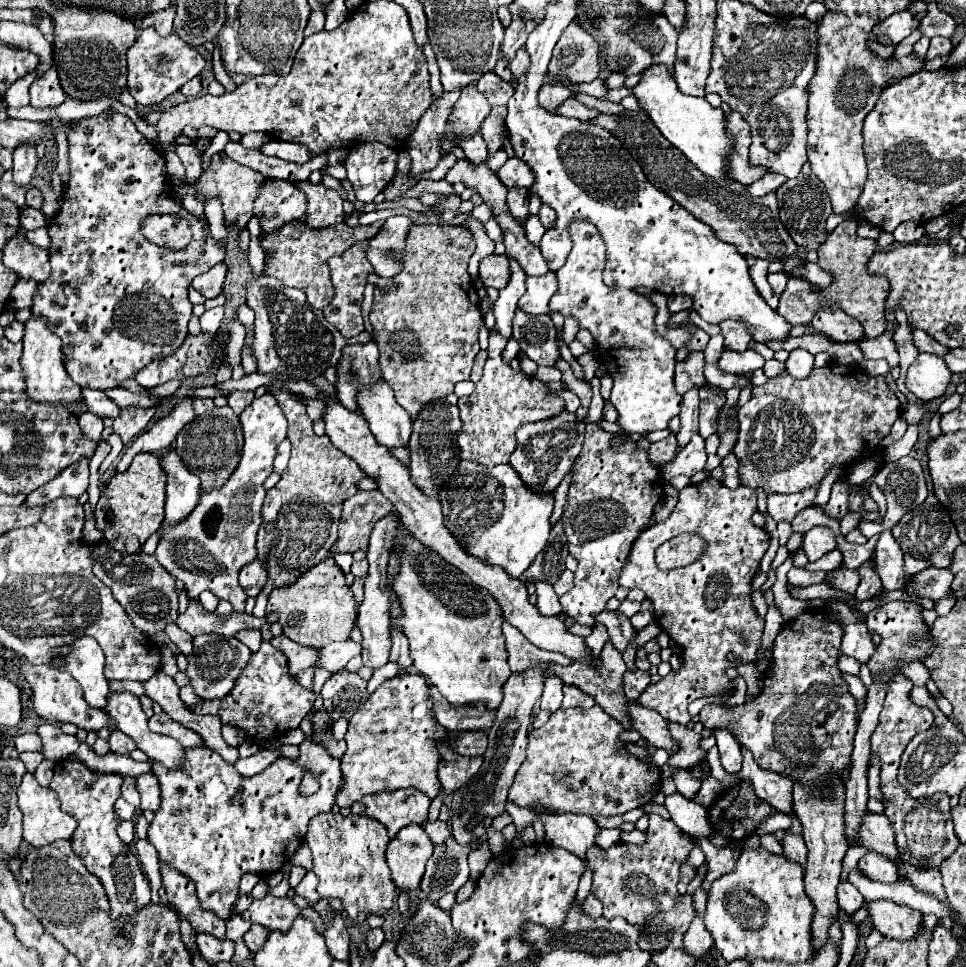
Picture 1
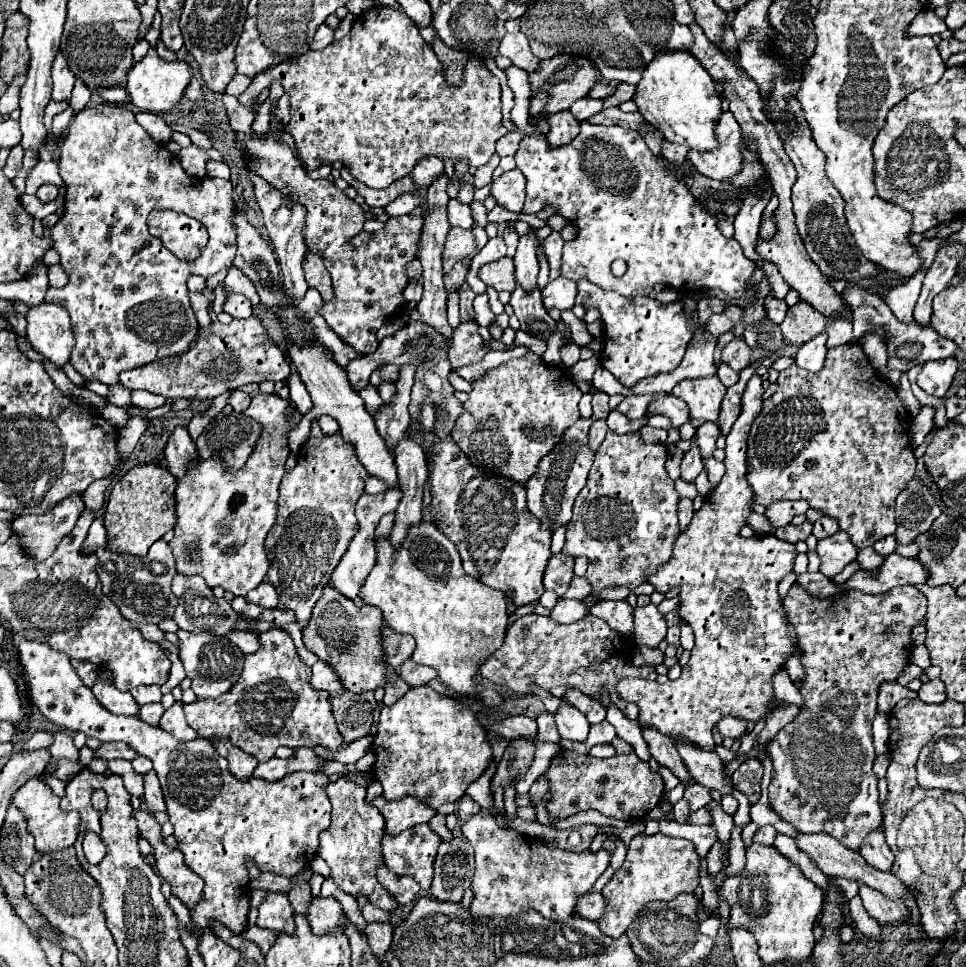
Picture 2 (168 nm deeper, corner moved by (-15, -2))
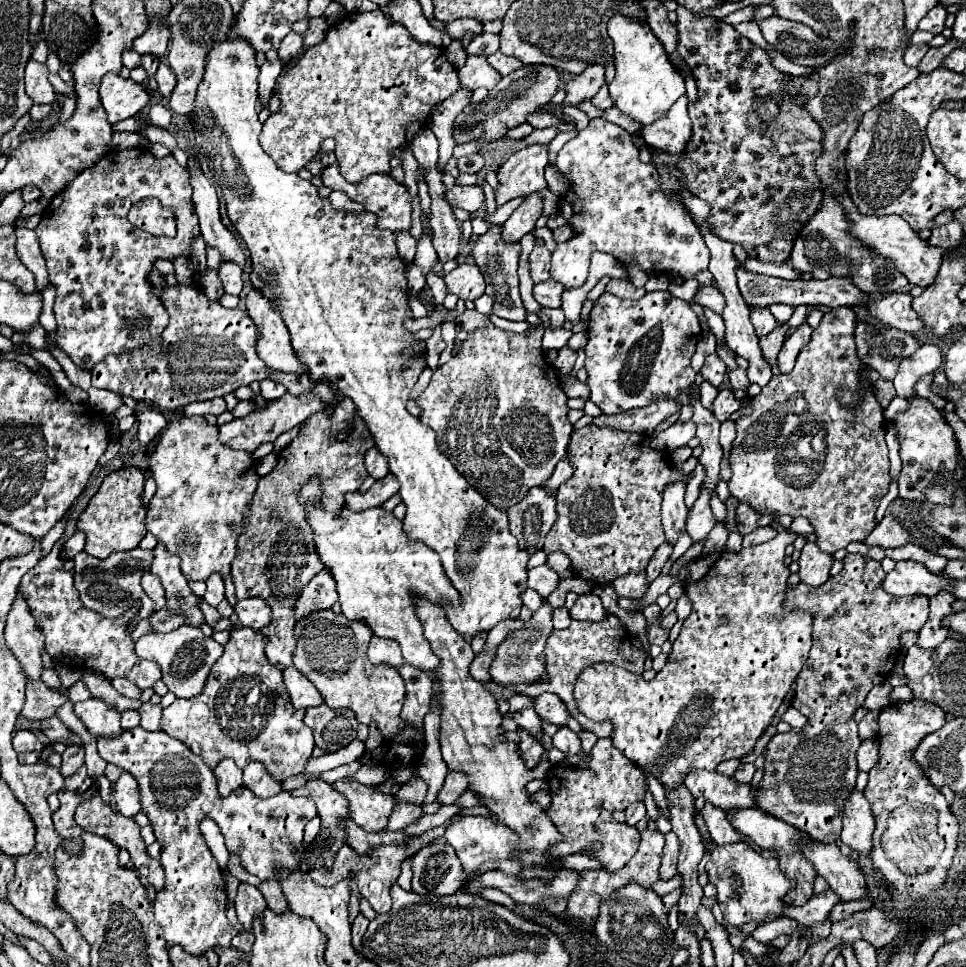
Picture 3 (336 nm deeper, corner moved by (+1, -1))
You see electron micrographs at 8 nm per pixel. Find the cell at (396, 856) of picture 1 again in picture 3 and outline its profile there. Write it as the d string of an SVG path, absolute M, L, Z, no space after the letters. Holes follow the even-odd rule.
M352 819L344 821L344 829L348 829L348 841L346 841L346 845L350 845L360 855L370 853L380 843L396 843L396 845L400 845L400 843L404 843L408 839L402 831L396 831L396 833L388 833L388 831L366 833L358 825L354 825Z

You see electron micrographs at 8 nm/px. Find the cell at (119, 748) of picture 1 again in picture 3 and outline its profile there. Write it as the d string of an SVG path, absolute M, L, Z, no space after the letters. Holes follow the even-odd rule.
M68 745L66 751L62 753L62 765L60 765L60 775L70 777L76 773L76 769L84 763L84 749L78 745Z

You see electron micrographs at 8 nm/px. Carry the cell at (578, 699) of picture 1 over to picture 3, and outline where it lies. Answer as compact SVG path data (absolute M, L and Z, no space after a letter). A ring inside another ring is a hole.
M554 693L538 695L534 699L534 711L538 713L540 721L548 721L548 723L562 723L562 725L566 725L566 721L570 719L568 709L564 707L564 703Z

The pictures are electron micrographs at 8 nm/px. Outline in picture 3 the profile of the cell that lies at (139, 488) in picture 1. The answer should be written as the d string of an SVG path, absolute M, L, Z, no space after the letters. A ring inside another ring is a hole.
M124 467L120 471L106 475L98 493L90 499L88 507L76 521L78 531L86 533L84 551L88 555L106 559L110 553L132 551L134 547L138 547L138 543L146 535L146 525L144 525L146 511L140 505L142 489L144 489L144 473L136 467Z

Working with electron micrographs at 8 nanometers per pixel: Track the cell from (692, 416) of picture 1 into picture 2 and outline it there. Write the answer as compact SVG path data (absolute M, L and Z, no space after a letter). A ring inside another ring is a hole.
M696 436L690 438L690 450L684 452L680 468L682 468L682 478L688 482L694 482L694 478L702 472L702 454L700 448L696 448Z

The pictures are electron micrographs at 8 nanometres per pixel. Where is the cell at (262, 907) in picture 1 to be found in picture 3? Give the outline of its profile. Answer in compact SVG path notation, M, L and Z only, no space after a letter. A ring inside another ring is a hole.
M240 883L236 891L236 899L234 899L234 909L236 909L238 921L244 925L246 931L250 931L254 915L260 915L266 909L266 901L254 885Z

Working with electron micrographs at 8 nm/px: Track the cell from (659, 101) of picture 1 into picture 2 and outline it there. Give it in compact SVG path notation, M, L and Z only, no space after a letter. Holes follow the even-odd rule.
M660 52L646 66L642 80L636 86L634 102L644 120L664 132L664 138L682 144L688 150L710 152L720 146L716 136L718 118L722 114L720 96L714 92L712 76L688 52Z

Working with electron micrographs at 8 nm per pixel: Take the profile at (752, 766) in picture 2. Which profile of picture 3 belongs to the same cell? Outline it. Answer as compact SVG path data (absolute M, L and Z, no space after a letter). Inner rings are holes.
M746 763L746 765L742 765L742 767L736 771L736 775L734 775L732 779L738 781L738 783L750 783L752 777L754 777L754 773L756 773L756 767L754 767L752 763Z

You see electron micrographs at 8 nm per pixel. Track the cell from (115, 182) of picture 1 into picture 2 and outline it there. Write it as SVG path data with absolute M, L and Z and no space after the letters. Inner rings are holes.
M108 102L90 104L74 114L68 126L68 136L62 142L58 166L60 176L66 182L66 210L52 228L52 240L54 248L60 252L60 264L68 274L68 284L62 288L50 288L46 292L46 302L62 306L70 314L76 340L70 364L90 382L98 380L108 386L118 386L120 372L180 354L188 350L196 338L200 326L190 306L186 280L192 274L212 276L220 270L232 268L232 258L236 256L236 230L232 230L232 184L222 178L200 178L198 182L188 176L182 170L178 156L174 156L164 144L154 142L136 122L130 108ZM152 210L192 214L208 228L208 246L194 262L178 260L158 238L148 234L146 220Z

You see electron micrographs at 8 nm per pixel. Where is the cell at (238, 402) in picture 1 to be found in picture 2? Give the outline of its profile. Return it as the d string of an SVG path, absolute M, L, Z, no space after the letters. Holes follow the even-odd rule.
M236 388L234 394L230 396L228 404L230 404L236 412L244 412L244 410L250 406L250 400L252 400L252 398L250 398L242 388Z

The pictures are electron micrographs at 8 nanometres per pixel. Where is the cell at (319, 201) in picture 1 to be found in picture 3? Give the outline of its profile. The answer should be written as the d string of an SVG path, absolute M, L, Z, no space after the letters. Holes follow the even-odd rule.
M226 35L224 41L216 43L208 51L204 77L196 91L190 121L196 145L214 173L212 183L222 191L226 215L234 233L250 251L250 281L254 289L270 299L272 307L282 313L282 321L288 325L292 337L292 349L296 349L296 355L304 361L310 379L326 381L336 389L336 395L344 395L356 405L356 411L368 425L376 447L388 459L390 471L400 481L400 497L406 505L404 529L408 537L426 543L440 555L446 575L460 593L460 607L444 605L448 623L462 637L474 637L478 633L488 633L504 619L518 619L522 609L520 593L526 589L528 553L518 547L516 537L510 533L506 511L488 503L484 503L484 509L470 509L466 495L464 499L458 499L460 495L456 495L456 491L460 489L456 489L456 485L460 487L460 481L454 481L454 469L446 469L446 459L436 447L436 433L406 411L408 395L420 373L426 369L426 351L414 353L418 357L414 363L404 361L402 355L406 349L416 345L416 339L404 327L404 319L410 319L412 313L408 307L408 281L404 277L406 263L398 257L394 233L378 229L372 213L334 209L328 199L318 197L316 187L310 181L284 173L258 143L262 123L258 121L256 99L256 51L242 37Z

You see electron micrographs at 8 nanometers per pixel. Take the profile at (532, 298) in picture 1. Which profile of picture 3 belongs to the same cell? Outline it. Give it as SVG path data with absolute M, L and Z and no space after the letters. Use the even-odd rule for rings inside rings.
M546 279L538 285L534 285L534 299L542 305L542 307L550 307L550 309L556 309L556 307L562 307L562 291L564 287L554 281L554 279Z

